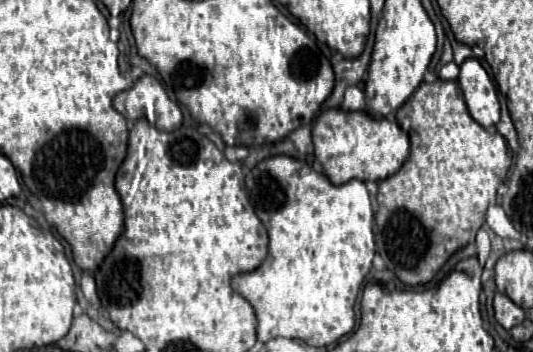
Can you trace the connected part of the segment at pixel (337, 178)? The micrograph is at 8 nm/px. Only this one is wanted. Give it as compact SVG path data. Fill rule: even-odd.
M326 109L318 115L312 127L314 155L322 165L322 173L332 185L344 185L346 181L374 181L380 183L394 175L408 157L408 135L390 123L388 119L374 119L364 111L344 113L342 109Z

